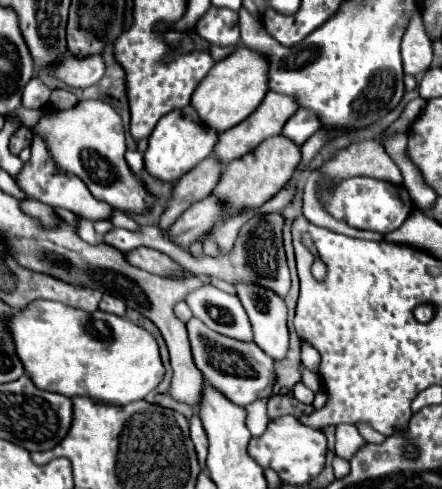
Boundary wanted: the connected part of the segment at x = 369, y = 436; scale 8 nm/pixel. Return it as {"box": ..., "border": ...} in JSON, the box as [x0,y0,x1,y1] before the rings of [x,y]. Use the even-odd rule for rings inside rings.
{"box":[358,424,386,444],"border":[[[358,424],[358,432],[366,442],[374,442],[374,444],[384,442],[384,438],[386,438],[386,436],[380,436],[380,432],[372,430],[372,426],[368,426],[368,424]]]}

